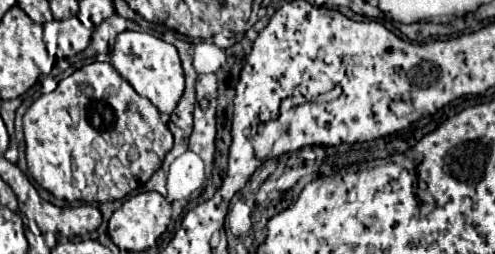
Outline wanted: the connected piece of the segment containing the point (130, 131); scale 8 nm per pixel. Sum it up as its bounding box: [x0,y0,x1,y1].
[23,63,173,203]

